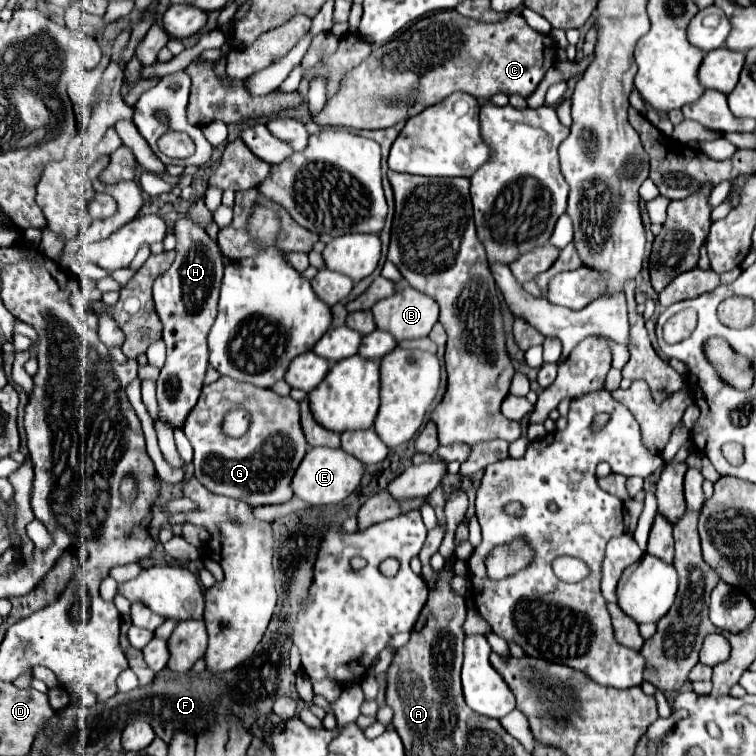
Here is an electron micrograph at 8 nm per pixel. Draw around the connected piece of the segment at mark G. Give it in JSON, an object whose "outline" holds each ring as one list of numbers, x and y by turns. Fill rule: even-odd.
{"outline":[[224,376,202,388,198,404,186,418,184,434,194,448,194,476,210,492,244,500,250,506,282,504,292,498,290,482,308,450,308,442,300,426,300,406,290,396,284,396,282,410,282,396,276,392],[236,404,252,414,250,430,242,438,226,438,220,428,222,416]]}

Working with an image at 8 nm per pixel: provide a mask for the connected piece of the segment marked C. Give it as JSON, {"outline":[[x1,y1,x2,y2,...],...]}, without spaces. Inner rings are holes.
{"outline":[[456,10,436,12,414,22,382,48,374,48,372,54,358,68,346,74,348,78,344,78,340,90,332,100,326,102,322,112,314,116,314,122,318,122,320,126,342,126,358,130,390,128,410,116,416,116,424,108,444,100,446,96,458,90,468,92,478,100,488,100,498,92,508,96,520,94,528,98,546,76,546,70,554,66,556,50,558,46,550,36,532,30,522,18,522,14,516,12,510,12,500,22,480,22,474,18,466,18]]}

